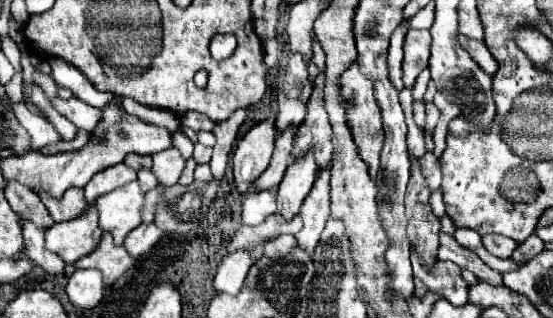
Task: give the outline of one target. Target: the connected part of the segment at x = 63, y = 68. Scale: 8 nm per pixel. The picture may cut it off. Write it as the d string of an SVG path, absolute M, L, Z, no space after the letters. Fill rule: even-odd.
M49 58L51 64L51 78L55 80L57 86L61 88L69 88L73 92L73 96L81 98L83 102L95 106L95 108L103 108L105 104L109 104L111 100L115 100L113 94L109 92L99 92L93 88L93 84L89 84L89 80L85 80L85 76L81 76L81 72L77 68L73 68L71 64L67 64L61 58Z

